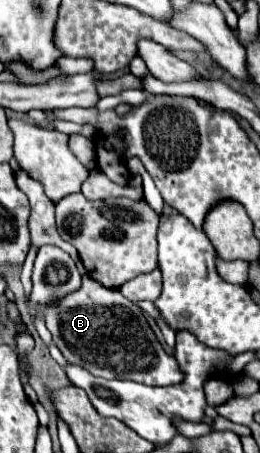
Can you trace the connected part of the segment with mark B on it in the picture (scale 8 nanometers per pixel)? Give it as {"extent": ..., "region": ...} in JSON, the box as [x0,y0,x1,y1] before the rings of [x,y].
{"extent":[45,275,183,385],"region":[[[83,275],[79,291],[45,307],[45,325],[63,357],[103,379],[129,379],[145,385],[173,385],[183,381],[177,361],[167,355],[143,317],[143,311],[119,291],[107,289]]]}

